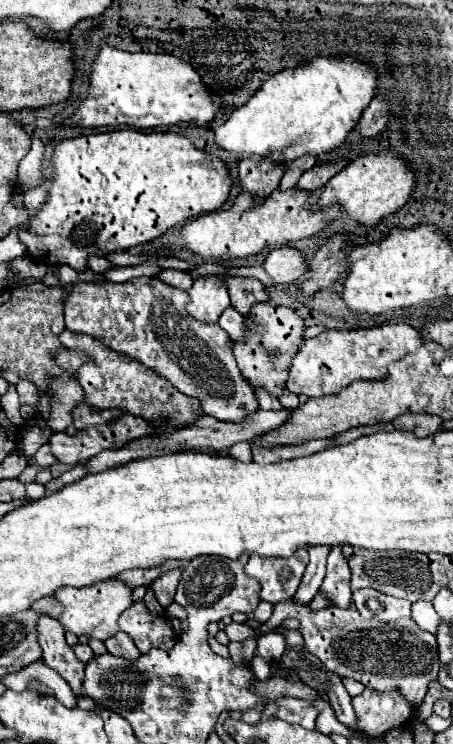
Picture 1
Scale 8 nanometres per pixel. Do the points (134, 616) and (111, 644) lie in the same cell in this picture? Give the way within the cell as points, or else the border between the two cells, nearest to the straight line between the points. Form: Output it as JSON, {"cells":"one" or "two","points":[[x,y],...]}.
{"cells":"two","points":[[120,630],[124,631],[126,634],[129,634],[133,638],[134,644],[137,646],[137,649],[139,649],[139,651],[142,654]]}

